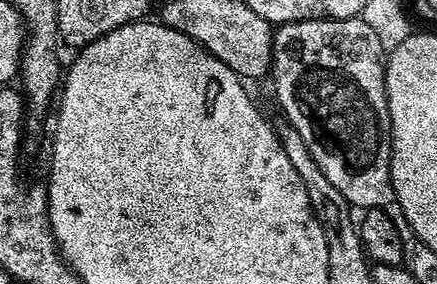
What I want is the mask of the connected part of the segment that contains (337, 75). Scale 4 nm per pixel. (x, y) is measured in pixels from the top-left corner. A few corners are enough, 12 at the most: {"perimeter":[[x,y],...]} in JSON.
{"perimeter":[[361,16],[274,29],[274,93],[355,210],[401,218]]}

